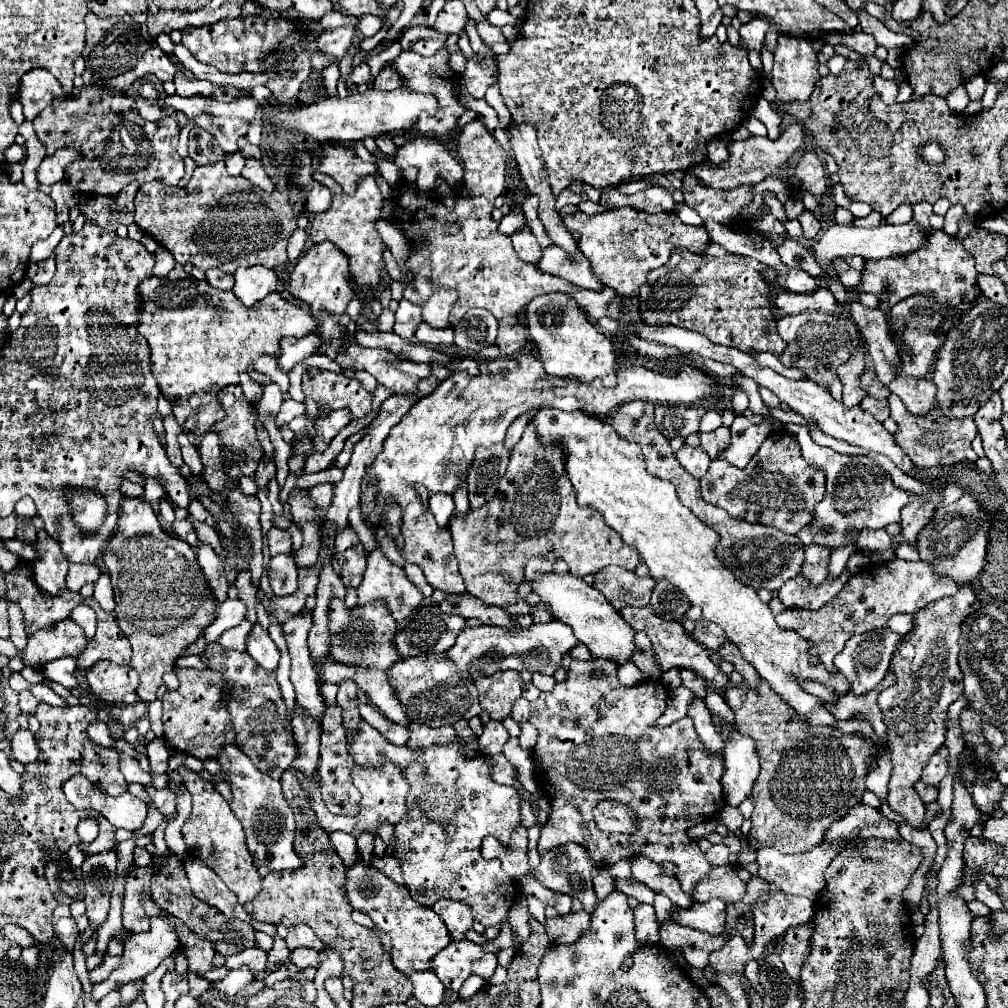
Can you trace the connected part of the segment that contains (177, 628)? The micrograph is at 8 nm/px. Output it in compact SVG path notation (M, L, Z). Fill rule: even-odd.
M123 499L121 503L121 515L117 521L117 531L113 533L105 553L103 561L107 563L107 571L111 573L111 585L115 591L115 617L117 623L127 635L133 657L131 657L131 667L139 673L139 687L137 695L141 701L153 701L157 699L155 693L159 689L161 675L175 671L175 661L185 655L185 649L195 643L205 627L215 619L215 609L217 601L211 595L211 589L207 585L205 575L201 573L203 569L197 563L197 555L191 545L183 543L179 537L167 533L161 529L157 515L153 507L145 501L139 499Z

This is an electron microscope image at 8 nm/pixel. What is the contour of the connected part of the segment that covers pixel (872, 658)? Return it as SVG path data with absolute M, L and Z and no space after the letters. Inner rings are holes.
M887 627L883 629L875 629L875 631L867 631L863 635L855 635L847 641L845 649L835 657L835 667L841 675L847 677L849 681L849 693L853 695L865 695L869 691L873 691L885 677L887 669L889 669L889 661L891 655L899 643L901 635L889 631Z

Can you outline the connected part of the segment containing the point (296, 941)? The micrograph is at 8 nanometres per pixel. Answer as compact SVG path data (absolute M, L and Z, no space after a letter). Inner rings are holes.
M295 925L289 929L289 935L285 937L287 941L287 947L293 951L297 947L311 947L311 949L317 949L317 951L323 951L325 949L325 943L321 939L317 939L317 935L313 935L311 927L307 925Z

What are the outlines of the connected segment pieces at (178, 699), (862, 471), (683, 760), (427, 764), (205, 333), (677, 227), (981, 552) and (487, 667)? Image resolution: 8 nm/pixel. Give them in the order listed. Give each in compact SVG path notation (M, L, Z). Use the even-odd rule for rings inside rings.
M179 669L177 677L181 681L179 689L167 691L163 695L163 723L165 723L165 739L169 745L181 753L193 755L201 761L217 759L219 751L225 745L235 745L235 729L231 723L231 715L227 711L225 699L225 679L217 671L205 669Z
M785 425L785 429L797 439L801 447L801 455L807 463L811 463L817 469L825 471L827 477L827 493L823 501L815 507L813 521L809 523L813 543L827 547L831 551L837 551L851 543L853 535L859 533L865 527L871 529L883 529L891 523L899 523L899 511L909 503L907 493L893 485L889 475L879 469L869 457L865 455L841 455L829 447L821 447L811 439L811 433L805 425ZM821 529L829 529L823 533Z
M573 659L567 679L555 683L553 691L541 693L539 699L531 703L527 699L517 699L513 703L511 717L519 723L527 721L539 731L539 739L533 749L537 783L545 793L551 795L551 819L541 829L539 839L541 853L573 841L587 847L597 865L613 865L619 859L631 859L633 855L649 857L655 863L671 861L677 865L675 877L679 879L685 893L689 893L693 885L711 871L711 865L699 851L697 843L689 839L687 831L693 825L709 821L725 805L719 783L723 775L723 761L705 749L691 719L675 721L669 727L657 727L657 719L665 711L667 697L669 689L661 681L643 681L633 687L623 687L617 681L617 665L613 661ZM591 671L603 671L603 677L595 679ZM601 799L615 799L631 807L636 815L635 822L639 822L635 823L634 834L607 835L599 831L593 819L593 809L595 801Z
M361 721L361 733L349 753L357 765L365 767L397 763L409 783L407 807L417 805L421 809L415 811L415 823L405 819L395 825L395 855L403 859L401 869L411 897L425 907L433 907L439 899L465 903L475 911L475 921L499 929L515 901L515 881L503 873L499 859L485 861L479 855L479 845L487 835L495 835L503 845L509 843L513 827L521 821L521 799L513 787L493 781L485 757L465 757L459 751L463 743L459 739L459 743L447 743L447 747L399 747L367 721Z
M175 267L167 277L151 275L151 279L145 279L139 285L139 295L143 301L143 309L139 315L137 331L147 339L151 347L151 363L159 389L171 403L177 423L185 431L191 431L195 435L209 431L215 421L226 416L217 402L217 389L239 383L239 373L245 373L249 367L253 367L259 357L277 357L281 351L279 343L283 336L303 337L311 331L317 331L317 319L311 315L309 309L303 309L301 305L263 307L263 303L259 301L254 306L247 307L239 303L233 291L221 291L211 287L207 281L197 281L195 277L185 273L183 267Z
M633 207L615 209L609 213L585 215L581 211L563 217L563 223L571 233L579 235L579 249L591 263L591 269L601 283L615 289L621 295L639 297L639 287L647 283L651 269L661 267L671 257L671 251L687 247L687 251L703 253L709 247L709 235L705 227L693 227L679 221L671 211L647 213Z
M963 495L959 501L939 507L931 517L931 523L923 527L917 539L919 557L923 563L931 563L935 575L953 579L957 585L969 583L979 575L979 571L985 565L985 547L989 529L991 529L989 515L971 495Z
M549 621L545 625L531 625L527 629L505 629L495 625L481 625L477 629L467 627L463 633L459 633L455 645L447 651L447 657L455 663L461 677L471 681L469 665L479 665L483 675L493 675L501 669L515 669L515 671L529 671L529 673L545 673L553 675L555 669L561 665L561 657L569 653L579 641L575 639L569 625L563 621Z

